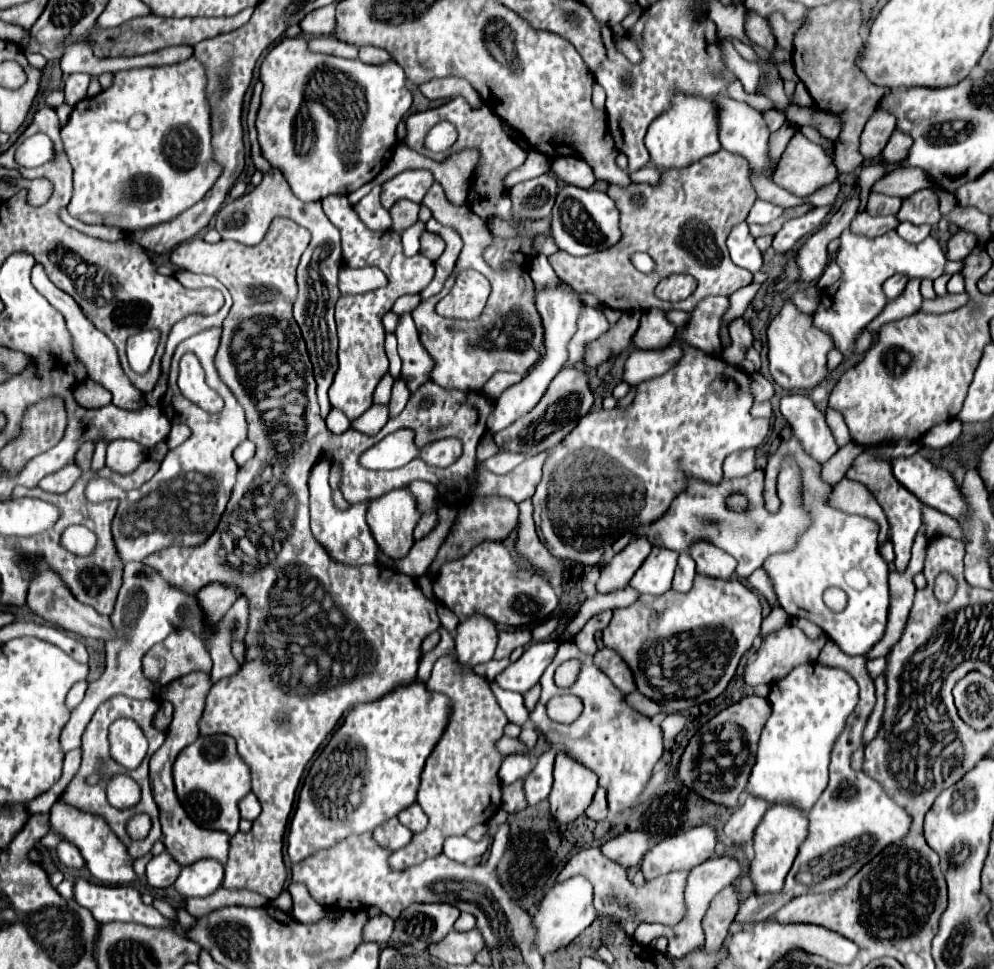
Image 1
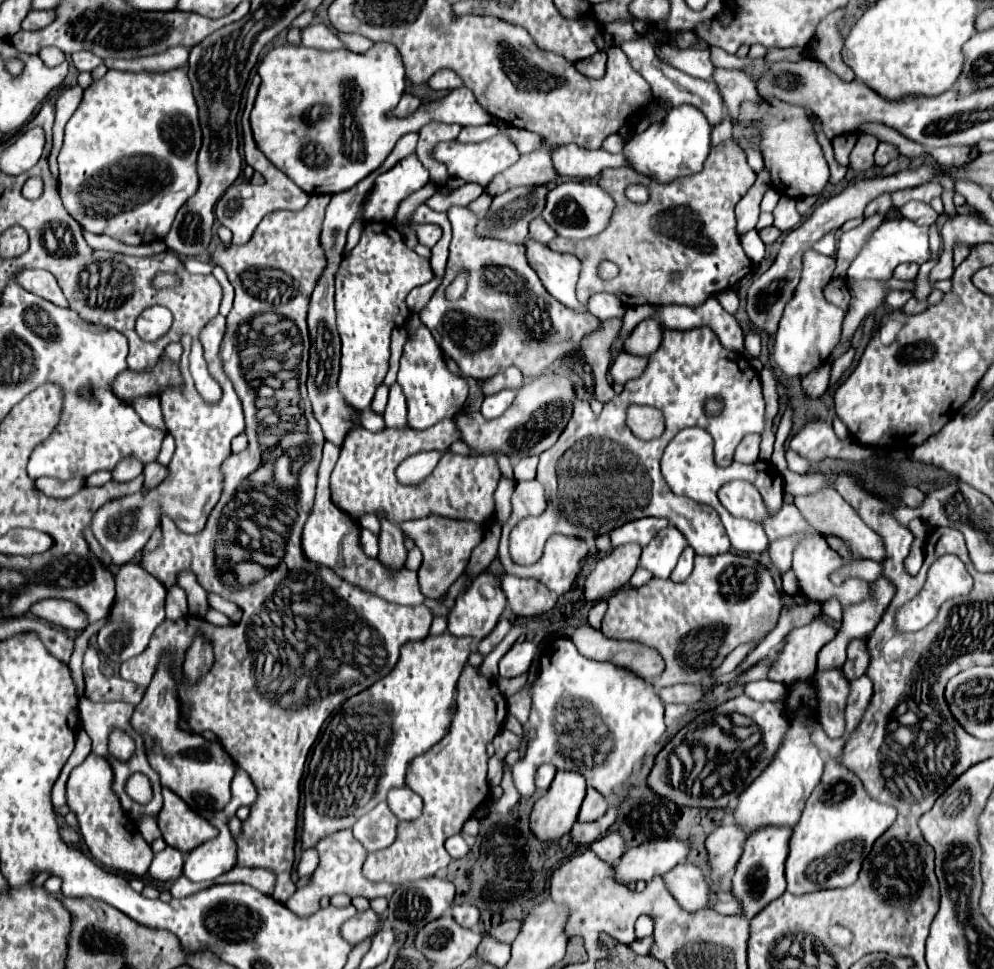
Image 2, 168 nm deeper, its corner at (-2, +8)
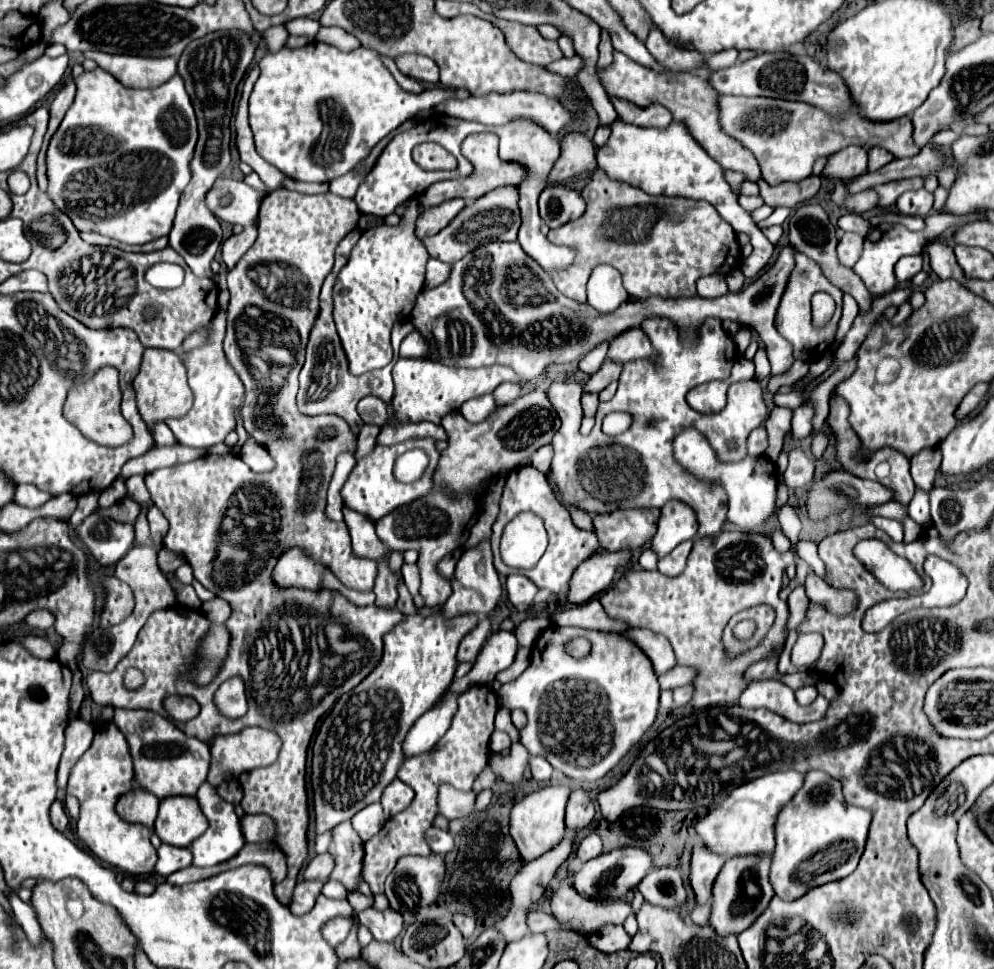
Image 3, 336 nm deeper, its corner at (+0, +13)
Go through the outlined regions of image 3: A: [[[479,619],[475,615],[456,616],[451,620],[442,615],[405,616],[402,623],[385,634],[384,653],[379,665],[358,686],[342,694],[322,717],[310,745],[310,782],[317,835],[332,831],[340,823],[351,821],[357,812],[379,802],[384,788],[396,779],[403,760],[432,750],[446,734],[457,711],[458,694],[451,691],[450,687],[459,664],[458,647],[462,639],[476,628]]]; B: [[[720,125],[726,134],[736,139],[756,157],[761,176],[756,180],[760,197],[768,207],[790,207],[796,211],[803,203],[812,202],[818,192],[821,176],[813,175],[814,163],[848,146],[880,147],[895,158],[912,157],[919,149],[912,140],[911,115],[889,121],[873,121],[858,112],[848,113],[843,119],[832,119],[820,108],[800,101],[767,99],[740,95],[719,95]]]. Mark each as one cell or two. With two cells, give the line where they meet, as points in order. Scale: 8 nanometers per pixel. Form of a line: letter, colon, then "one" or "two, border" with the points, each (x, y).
A: two, border (449, 690), (407, 732), (402, 745), (405, 757)
B: two, border (761, 175), (771, 185), (786, 181), (797, 182), (812, 175)

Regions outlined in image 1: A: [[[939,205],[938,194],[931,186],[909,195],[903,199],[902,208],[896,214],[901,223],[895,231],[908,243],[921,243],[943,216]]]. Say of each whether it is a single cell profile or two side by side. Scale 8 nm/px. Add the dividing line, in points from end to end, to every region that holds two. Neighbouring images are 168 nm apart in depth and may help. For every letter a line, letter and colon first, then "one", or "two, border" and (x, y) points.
A: two, border (901, 222), (925, 223), (931, 226)

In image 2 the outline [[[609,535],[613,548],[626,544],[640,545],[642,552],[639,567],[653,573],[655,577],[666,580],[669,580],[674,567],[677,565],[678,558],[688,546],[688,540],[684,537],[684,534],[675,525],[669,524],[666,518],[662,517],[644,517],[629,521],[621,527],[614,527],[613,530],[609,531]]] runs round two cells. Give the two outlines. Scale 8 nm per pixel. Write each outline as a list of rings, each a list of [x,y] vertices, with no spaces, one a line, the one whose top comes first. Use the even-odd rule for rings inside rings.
[[[644,517],[642,519],[629,521],[614,527],[609,531],[611,547],[621,547],[626,544],[638,544],[640,548],[646,547],[660,530],[666,528],[669,522],[662,517]]]
[[[668,524],[642,548],[639,567],[653,573],[655,577],[669,580],[678,558],[687,546],[688,540],[684,534],[675,525]]]

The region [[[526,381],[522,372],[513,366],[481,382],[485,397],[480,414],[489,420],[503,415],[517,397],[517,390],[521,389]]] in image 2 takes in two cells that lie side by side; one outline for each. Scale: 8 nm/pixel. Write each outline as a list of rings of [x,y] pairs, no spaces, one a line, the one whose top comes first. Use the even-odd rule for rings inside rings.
[[[513,366],[481,382],[481,386],[484,394],[493,394],[500,390],[519,390],[526,381],[522,372]]]
[[[500,390],[493,394],[485,394],[480,414],[486,419],[497,419],[504,414],[504,411],[512,405],[517,397],[517,390]]]

